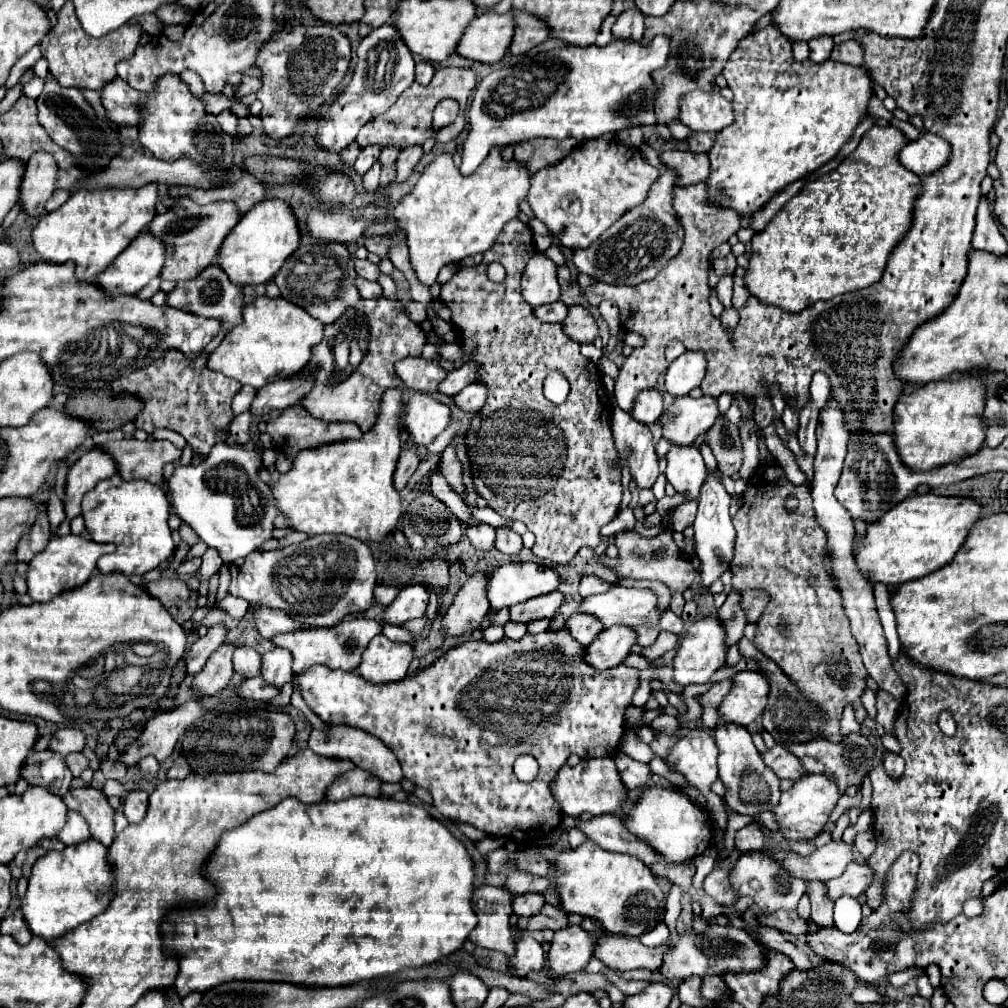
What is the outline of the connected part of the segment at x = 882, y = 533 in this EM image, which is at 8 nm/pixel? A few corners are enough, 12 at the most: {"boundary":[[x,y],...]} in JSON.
{"boundary":[[908,496],[854,536],[872,586],[954,558],[982,506]]}

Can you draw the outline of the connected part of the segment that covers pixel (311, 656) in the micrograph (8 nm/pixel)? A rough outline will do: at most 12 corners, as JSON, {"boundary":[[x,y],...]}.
{"boundary":[[364,616],[272,636],[292,670],[354,670],[382,632]]}

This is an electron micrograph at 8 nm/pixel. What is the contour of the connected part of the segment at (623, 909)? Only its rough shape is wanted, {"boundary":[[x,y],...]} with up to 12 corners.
{"boundary":[[586,840],[554,860],[560,908],[640,936],[664,918],[650,868]]}

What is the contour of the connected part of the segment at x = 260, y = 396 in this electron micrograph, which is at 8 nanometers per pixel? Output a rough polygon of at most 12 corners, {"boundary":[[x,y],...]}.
{"boundary":[[312,380],[272,382],[256,394],[250,436],[262,450],[258,424],[270,410],[300,404]]}

